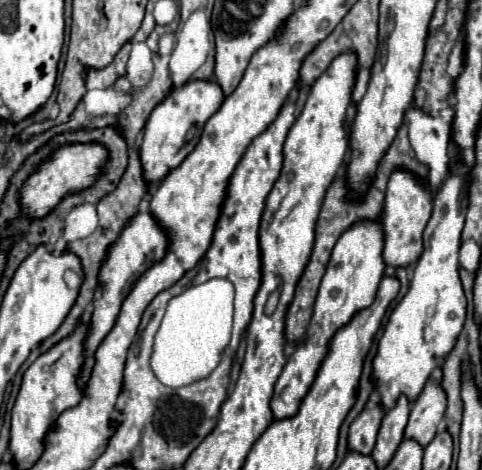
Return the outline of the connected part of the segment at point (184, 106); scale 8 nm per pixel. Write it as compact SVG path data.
M192 80L180 86L180 90L172 90L164 102L160 102L144 128L144 138L140 144L140 162L142 162L142 178L148 186L162 182L168 172L178 168L182 160L194 150L204 130L206 120L222 106L224 94L216 82L208 80Z

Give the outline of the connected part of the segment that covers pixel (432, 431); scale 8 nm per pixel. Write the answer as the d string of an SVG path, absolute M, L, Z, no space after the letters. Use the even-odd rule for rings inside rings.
M428 382L420 398L412 404L404 438L416 440L420 446L428 446L440 428L446 410L446 394L440 384Z

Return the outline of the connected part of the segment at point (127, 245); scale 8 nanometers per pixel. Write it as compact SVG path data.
M150 212L134 216L134 220L130 222L130 226L126 226L122 230L122 234L118 236L118 240L112 244L112 248L108 252L108 258L106 258L106 262L104 262L104 266L100 270L100 284L104 284L104 292L102 292L102 298L94 302L90 330L88 330L88 338L86 338L86 344L84 344L86 364L84 364L82 374L78 378L80 386L86 386L88 376L92 372L92 366L94 366L94 350L104 340L104 336L112 330L112 326L116 322L116 316L120 312L120 306L122 306L124 298L128 296L128 292L132 290L136 278L140 278L140 274L144 274L144 270L148 270L148 266L152 266L154 262L158 262L160 258L164 258L166 248L168 248L168 236L158 226L158 222L152 218Z

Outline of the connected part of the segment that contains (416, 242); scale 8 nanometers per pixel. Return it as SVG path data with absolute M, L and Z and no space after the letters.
M396 170L390 176L384 214L382 214L382 228L384 228L384 262L394 268L406 268L418 262L422 254L422 234L428 218L432 216L432 194L430 190L412 178L406 170Z

